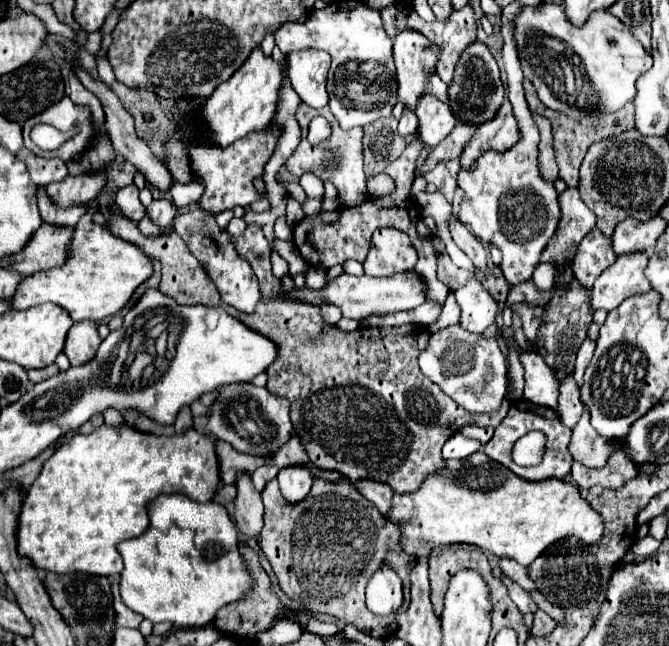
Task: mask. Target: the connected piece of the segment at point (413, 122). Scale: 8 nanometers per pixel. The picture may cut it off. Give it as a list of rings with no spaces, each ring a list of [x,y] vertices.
[[[403,110],[403,116],[399,120],[399,128],[397,130],[399,130],[401,138],[407,138],[409,134],[413,134],[417,130],[417,116],[413,112],[409,112],[409,110]]]

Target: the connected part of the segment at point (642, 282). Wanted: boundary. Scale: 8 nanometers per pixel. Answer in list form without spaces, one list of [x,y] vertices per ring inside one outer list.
[[[645,252],[619,256],[617,262],[607,268],[593,284],[591,308],[609,312],[617,308],[625,298],[649,292],[651,286],[643,274],[647,260],[649,258]]]

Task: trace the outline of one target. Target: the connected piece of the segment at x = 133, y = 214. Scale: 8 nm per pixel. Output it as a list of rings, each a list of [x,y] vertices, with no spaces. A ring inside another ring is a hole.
[[[135,184],[119,190],[115,204],[127,218],[133,218],[133,222],[139,222],[145,216],[145,206],[139,202],[139,190]]]

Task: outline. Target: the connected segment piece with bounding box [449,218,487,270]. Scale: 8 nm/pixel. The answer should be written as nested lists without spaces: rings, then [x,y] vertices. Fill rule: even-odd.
[[[457,218],[449,220],[449,234],[453,238],[453,242],[473,260],[473,264],[481,270],[487,268],[487,250],[485,246],[469,232],[469,228],[465,224],[461,224]]]

